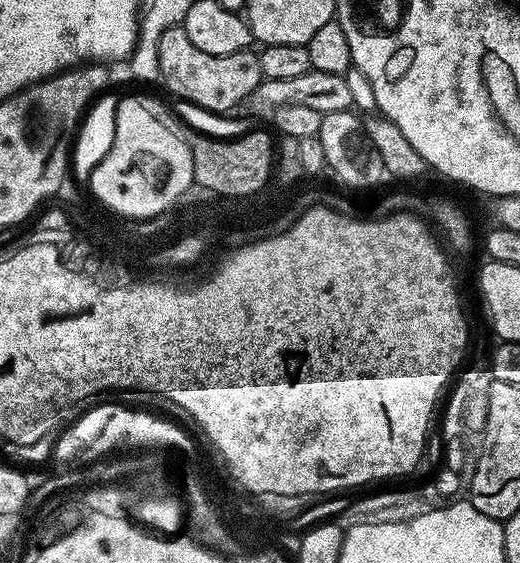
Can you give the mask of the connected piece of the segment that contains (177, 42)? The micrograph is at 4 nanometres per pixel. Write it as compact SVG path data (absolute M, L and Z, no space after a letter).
M181 26L170 28L165 30L165 34L161 34L159 51L159 75L162 83L167 83L167 88L173 95L180 96L207 112L227 112L230 108L237 107L242 100L246 101L255 91L255 87L265 79L258 55L254 51L220 56L205 54L205 50L197 50L197 46L189 42Z

